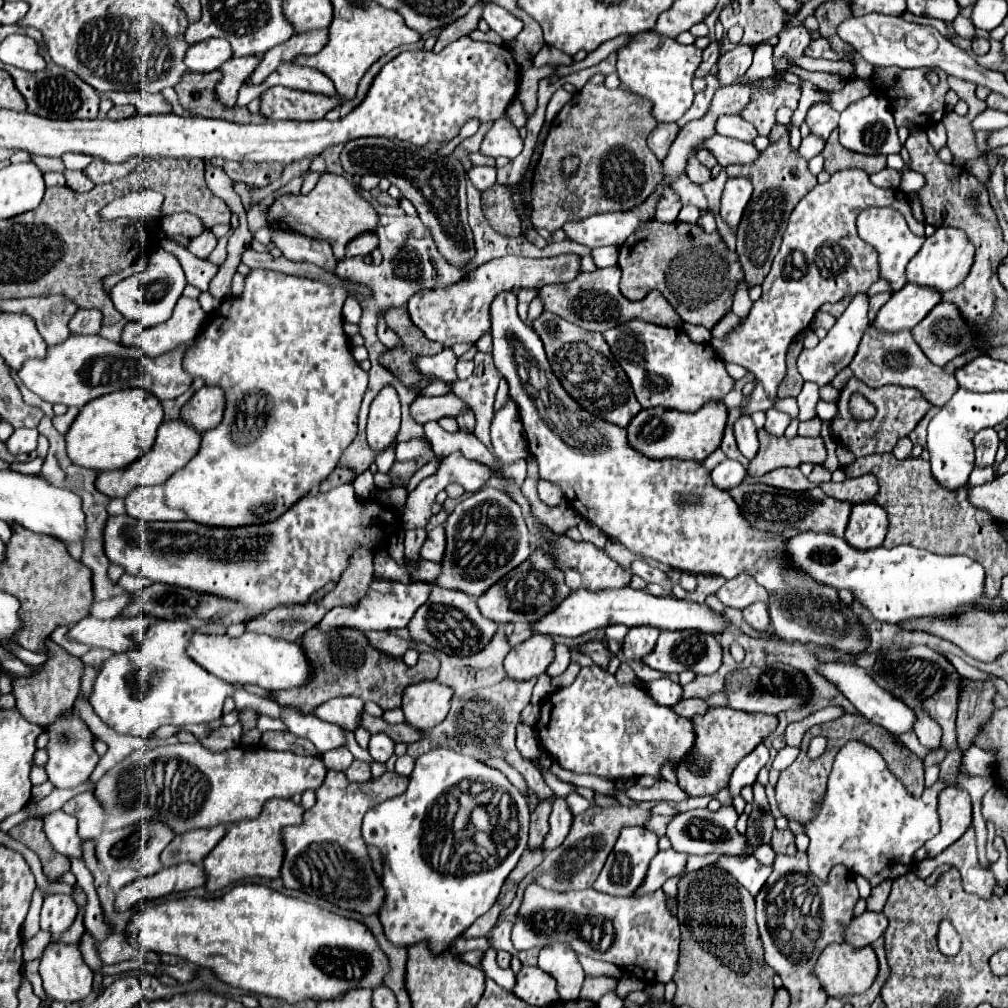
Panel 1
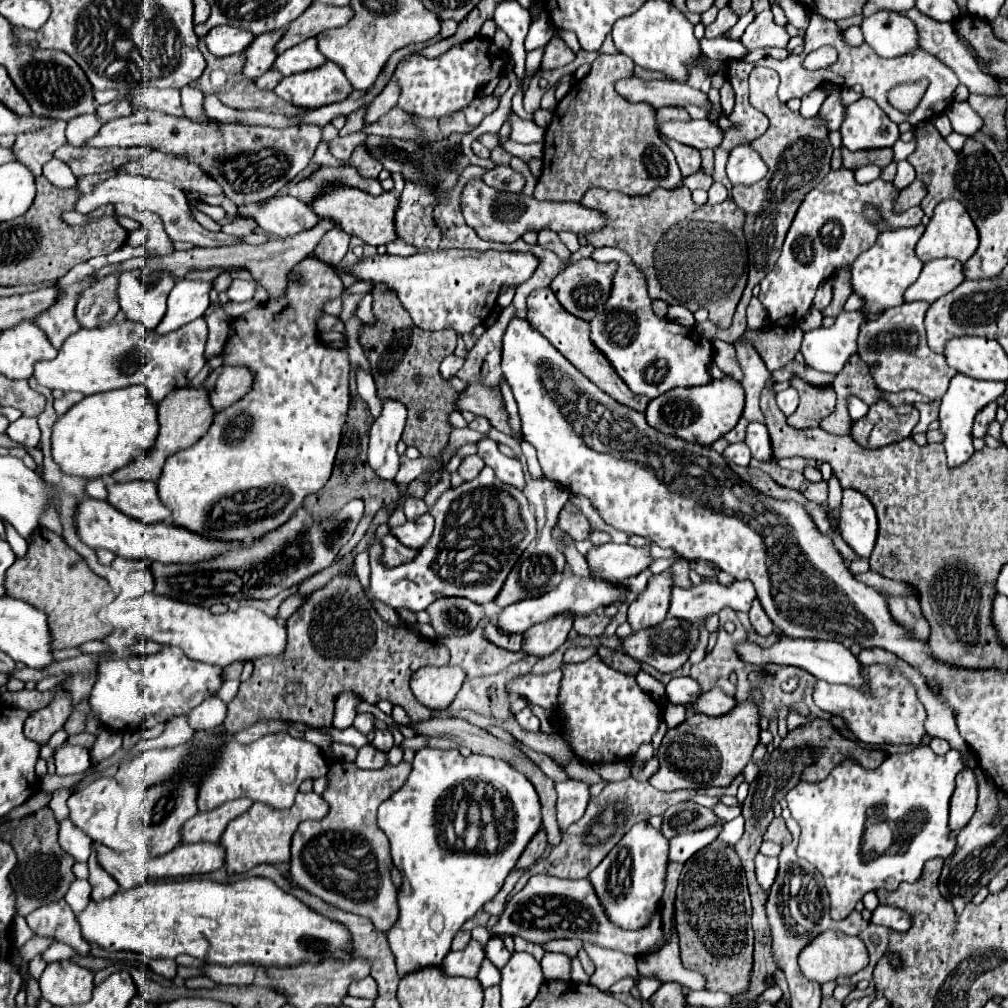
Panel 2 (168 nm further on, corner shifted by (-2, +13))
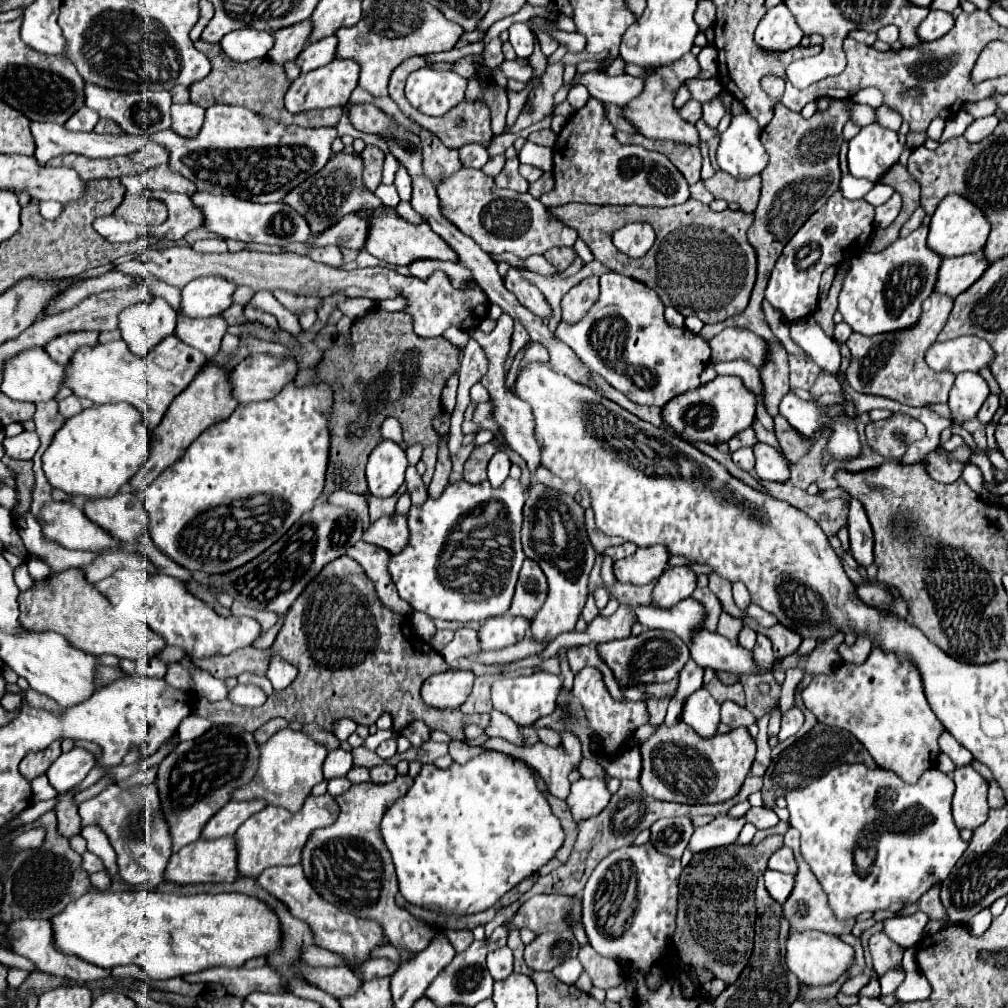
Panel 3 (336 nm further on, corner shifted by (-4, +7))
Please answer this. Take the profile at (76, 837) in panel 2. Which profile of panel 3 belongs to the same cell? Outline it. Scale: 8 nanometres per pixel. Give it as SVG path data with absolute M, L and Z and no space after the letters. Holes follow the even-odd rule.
M84 852L84 854L82 854L82 866L84 866L84 870L86 870L88 874L94 874L94 872L106 870L104 864L102 864L102 860L100 860L98 856L90 854L90 852Z

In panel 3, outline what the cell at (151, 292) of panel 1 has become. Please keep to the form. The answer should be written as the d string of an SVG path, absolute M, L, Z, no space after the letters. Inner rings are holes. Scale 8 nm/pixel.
M152 298L150 304L134 304L120 314L120 334L132 354L144 356L154 350L160 340L174 334L176 312L162 298Z

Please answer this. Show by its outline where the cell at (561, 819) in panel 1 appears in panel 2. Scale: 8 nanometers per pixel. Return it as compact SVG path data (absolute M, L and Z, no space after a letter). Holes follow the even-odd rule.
M566 780L556 784L556 792L558 792L558 804L556 804L558 826L566 830L584 814L588 806L588 800L590 800L588 784L580 780Z

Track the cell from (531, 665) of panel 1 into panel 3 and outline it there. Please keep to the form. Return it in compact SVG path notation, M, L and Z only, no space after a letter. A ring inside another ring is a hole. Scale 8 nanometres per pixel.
M532 480L526 490L520 540L526 558L534 560L548 578L548 598L532 620L532 638L548 642L558 634L574 630L590 594L588 576L596 562L596 550L584 530L584 508L572 496Z

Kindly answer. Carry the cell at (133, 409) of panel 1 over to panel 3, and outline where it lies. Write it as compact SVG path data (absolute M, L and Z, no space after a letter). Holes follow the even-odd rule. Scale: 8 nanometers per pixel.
M130 404L92 406L70 418L42 454L42 470L52 488L72 498L96 500L110 498L140 470L148 460L150 432L142 426L140 412Z

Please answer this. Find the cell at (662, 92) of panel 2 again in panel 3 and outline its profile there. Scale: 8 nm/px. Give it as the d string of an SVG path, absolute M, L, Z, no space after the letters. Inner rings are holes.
M586 72L586 74L576 74L570 84L562 84L562 88L556 92L554 100L556 104L564 102L568 96L570 88L582 84L588 88L590 96L594 96L600 102L614 102L614 104L626 104L632 98L636 98L642 92L642 80L620 74L620 76L608 76L606 72Z

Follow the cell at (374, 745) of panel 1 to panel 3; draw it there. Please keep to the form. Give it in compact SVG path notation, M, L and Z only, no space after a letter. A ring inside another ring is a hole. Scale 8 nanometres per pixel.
M390 738L386 742L382 742L378 748L376 748L376 754L382 758L382 760L388 760L396 754L396 738Z

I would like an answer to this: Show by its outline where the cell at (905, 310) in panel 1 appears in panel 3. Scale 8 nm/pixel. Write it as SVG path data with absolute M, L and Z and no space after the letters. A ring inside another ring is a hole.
M984 250L958 258L944 258L934 290L958 296L960 292L968 290L986 272L988 266L990 262L984 258Z

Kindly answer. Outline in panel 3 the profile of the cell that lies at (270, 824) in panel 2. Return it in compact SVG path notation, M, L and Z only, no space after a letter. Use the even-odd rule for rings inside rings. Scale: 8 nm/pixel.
M310 794L306 798L302 810L298 810L296 814L292 814L284 808L278 808L278 806L266 806L264 810L260 810L252 818L248 818L234 834L236 844L238 844L238 870L240 870L240 874L256 878L262 870L266 870L270 866L298 864L308 836L316 828L326 828L326 826L334 824L334 820L336 820L334 806L336 806L336 816L338 816L338 804L330 794L322 794L322 796Z

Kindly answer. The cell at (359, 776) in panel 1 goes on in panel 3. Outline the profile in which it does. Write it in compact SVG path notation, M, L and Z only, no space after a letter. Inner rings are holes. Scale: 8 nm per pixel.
M380 764L380 766L374 766L370 770L370 776L376 784L386 784L386 782L392 782L396 778L396 768L390 764Z

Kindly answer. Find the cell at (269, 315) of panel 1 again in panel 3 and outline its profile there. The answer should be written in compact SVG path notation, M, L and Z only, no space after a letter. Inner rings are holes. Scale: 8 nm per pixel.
M292 382L286 384L282 388L282 392L278 396L274 396L272 400L268 402L256 402L256 404L244 404L244 406L238 406L234 410L234 414L220 422L220 424L214 424L212 428L208 428L206 432L202 432L194 442L192 446L186 450L186 454L176 462L172 464L170 468L166 468L150 486L148 490L144 492L144 510L148 514L148 532L156 544L156 548L160 552L164 552L170 560L174 560L176 564L184 566L186 570L190 572L196 572L196 570L204 570L206 574L226 574L228 570L236 570L240 566L244 566L244 562L250 562L252 558L260 556L264 550L268 550L276 540L280 540L288 528L304 514L308 512L316 498L322 494L322 488L324 488L324 474L326 474L326 466L328 466L328 448L330 448L330 442L328 442L328 414L332 410L332 390L328 386L304 386L304 388L296 388Z

